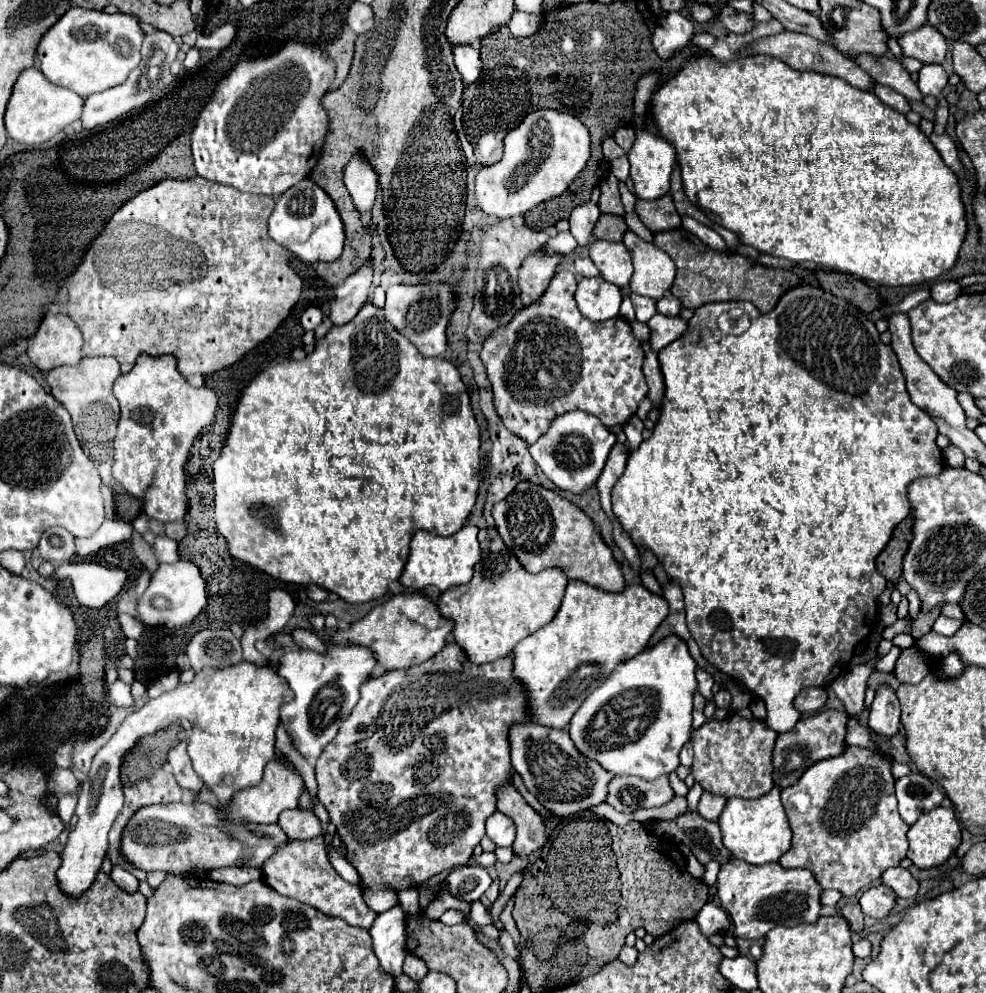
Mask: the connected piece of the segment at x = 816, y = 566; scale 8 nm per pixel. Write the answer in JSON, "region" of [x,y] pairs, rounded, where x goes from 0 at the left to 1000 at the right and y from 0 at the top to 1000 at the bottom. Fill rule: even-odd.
{"region":[[[817,285],[801,289],[777,317],[769,315],[759,303],[742,303],[742,309],[751,309],[761,317],[763,325],[753,337],[736,337],[726,327],[730,315],[740,311],[738,305],[716,305],[704,313],[696,335],[667,353],[675,388],[669,420],[661,432],[661,440],[637,456],[635,472],[621,492],[621,515],[633,535],[639,537],[643,549],[661,553],[667,565],[673,567],[677,581],[692,589],[698,633],[710,650],[714,664],[751,688],[755,684],[759,696],[775,704],[779,714],[777,728],[787,738],[797,738],[811,724],[811,718],[803,710],[805,702],[815,692],[838,692],[844,688],[862,670],[866,652],[886,633],[890,601],[899,591],[897,581],[888,573],[888,561],[901,547],[905,533],[921,521],[919,490],[931,480],[953,476],[957,462],[949,448],[949,426],[941,416],[925,408],[905,349],[892,343],[886,323],[876,313],[834,289]]]}

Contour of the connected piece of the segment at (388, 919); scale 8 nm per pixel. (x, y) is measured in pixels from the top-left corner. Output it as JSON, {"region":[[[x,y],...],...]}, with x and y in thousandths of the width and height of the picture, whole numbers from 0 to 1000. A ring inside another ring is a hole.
{"region":[[[406,911],[389,917],[383,921],[381,930],[375,936],[381,964],[385,966],[385,972],[396,980],[398,984],[404,984],[408,980],[408,970],[412,964],[410,956],[410,917]]]}

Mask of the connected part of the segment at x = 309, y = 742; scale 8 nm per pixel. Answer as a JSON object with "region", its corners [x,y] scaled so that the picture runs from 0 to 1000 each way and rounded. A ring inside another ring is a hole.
{"region":[[[333,646],[331,658],[300,654],[290,656],[284,662],[280,678],[292,688],[294,696],[298,698],[298,704],[284,712],[284,724],[288,726],[290,736],[298,742],[298,746],[304,746],[304,756],[310,764],[323,762],[329,756],[329,750],[333,750],[341,742],[343,732],[365,704],[365,690],[375,682],[381,670],[383,666],[379,656],[361,648],[343,650]]]}

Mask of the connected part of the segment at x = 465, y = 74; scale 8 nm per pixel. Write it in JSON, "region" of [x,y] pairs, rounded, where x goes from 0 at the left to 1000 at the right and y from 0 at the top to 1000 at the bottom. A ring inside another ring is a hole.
{"region":[[[460,45],[460,65],[467,72],[469,80],[473,86],[479,86],[489,69],[489,61],[487,61],[487,47],[485,45]]]}

